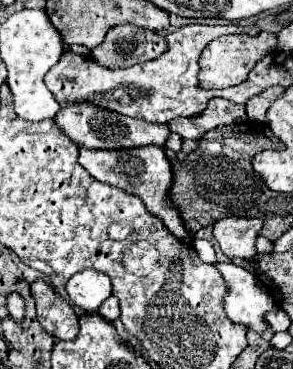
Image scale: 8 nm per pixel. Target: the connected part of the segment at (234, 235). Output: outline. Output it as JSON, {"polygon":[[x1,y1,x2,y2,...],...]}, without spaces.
{"polygon":[[227,216,223,220,217,220,213,224,213,236,219,242,219,248,225,256,233,258,253,258,255,252,255,240,261,232,263,220,259,218,239,218,239,216]]}

